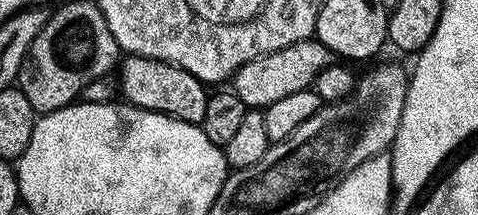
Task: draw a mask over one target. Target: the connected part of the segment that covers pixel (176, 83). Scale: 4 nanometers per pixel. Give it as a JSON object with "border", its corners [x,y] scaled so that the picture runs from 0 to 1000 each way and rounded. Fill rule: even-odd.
{"border":[[[266,256],[255,270],[245,321],[247,340],[245,414],[253,451],[257,433],[255,465],[264,484],[285,507],[343,526],[397,581],[423,586],[437,414],[427,381],[414,377],[395,330],[328,274]]]}

